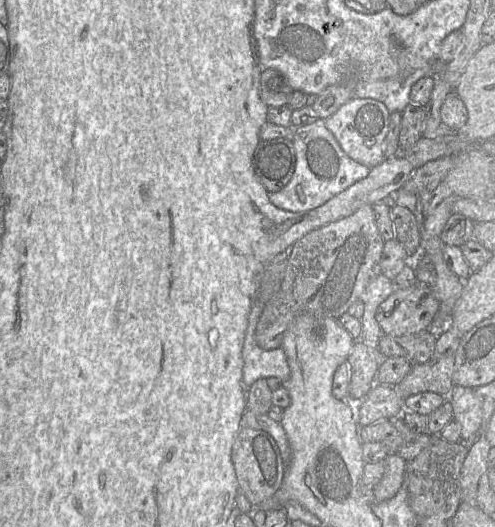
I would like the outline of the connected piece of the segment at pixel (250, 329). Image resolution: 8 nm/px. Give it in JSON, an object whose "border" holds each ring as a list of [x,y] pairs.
{"border":[[[255,301],[249,315],[242,349],[242,380],[246,390],[261,378],[277,377],[284,381],[290,376],[287,357],[281,347],[265,350],[256,343],[255,332],[264,307],[263,302]]]}

